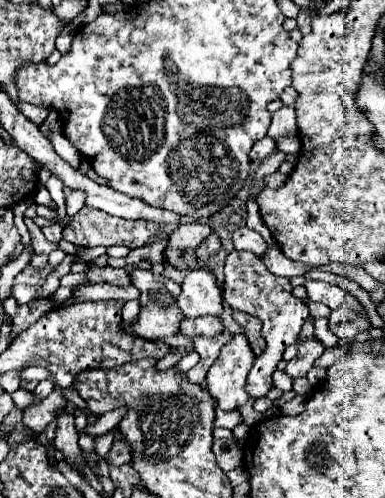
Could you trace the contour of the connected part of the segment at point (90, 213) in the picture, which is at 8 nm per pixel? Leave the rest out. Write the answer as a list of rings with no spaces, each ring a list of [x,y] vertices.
[[[83,207],[77,215],[71,217],[71,223],[65,225],[63,229],[63,239],[73,243],[79,249],[89,249],[89,247],[111,247],[111,245],[125,245],[129,249],[147,245],[155,235],[159,233],[159,225],[157,223],[149,223],[149,221],[127,221],[121,217],[111,217],[105,211],[99,209],[89,209]]]

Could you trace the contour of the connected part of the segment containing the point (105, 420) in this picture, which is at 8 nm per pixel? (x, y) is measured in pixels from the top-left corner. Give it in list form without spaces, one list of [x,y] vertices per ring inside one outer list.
[[[122,406],[103,414],[94,424],[87,424],[85,431],[79,432],[79,437],[81,436],[81,433],[89,433],[94,437],[107,434],[109,430],[118,425],[119,421],[126,413],[127,408]]]

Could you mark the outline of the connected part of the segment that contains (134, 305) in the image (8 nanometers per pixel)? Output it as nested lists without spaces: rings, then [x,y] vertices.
[[[126,302],[125,306],[122,309],[122,319],[125,324],[125,331],[130,335],[136,335],[133,333],[131,327],[131,321],[139,314],[140,304],[139,302]]]

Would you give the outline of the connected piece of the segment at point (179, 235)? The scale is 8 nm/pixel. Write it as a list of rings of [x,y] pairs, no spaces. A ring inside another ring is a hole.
[[[181,223],[173,235],[169,237],[165,259],[179,271],[193,271],[199,267],[199,259],[195,255],[197,245],[201,245],[211,235],[207,223]]]

